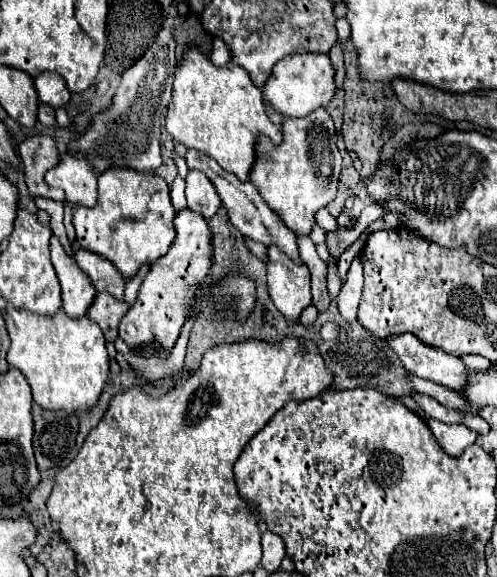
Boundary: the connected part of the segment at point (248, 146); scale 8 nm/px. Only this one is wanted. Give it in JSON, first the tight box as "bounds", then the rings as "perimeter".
{"bounds":[166,46,282,180],"perimeter":[[[196,46],[186,48],[182,60],[176,64],[174,92],[166,112],[166,130],[176,142],[206,152],[226,172],[240,176],[240,180],[248,178],[256,160],[256,136],[266,134],[276,144],[280,144],[282,136],[280,128],[268,118],[262,92],[252,84],[248,72],[238,64],[214,66],[210,56],[202,54]]]}

